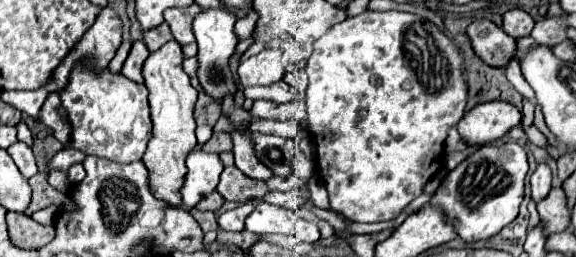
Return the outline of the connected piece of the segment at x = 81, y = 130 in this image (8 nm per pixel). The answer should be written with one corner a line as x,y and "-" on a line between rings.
76,65
68,87
60,91
60,99
72,125
72,149
106,157
116,163
134,163
142,159
152,137
146,85
138,85
124,75
114,75
108,69
104,73
94,73
82,65

